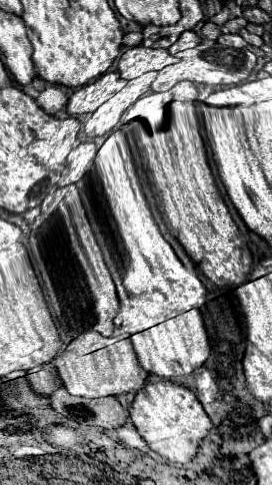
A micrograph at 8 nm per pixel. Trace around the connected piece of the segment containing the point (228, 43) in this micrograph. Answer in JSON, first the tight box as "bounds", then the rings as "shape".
{"bounds":[218,34,248,49],"shape":[[[222,34],[218,38],[218,43],[223,47],[233,49],[242,49],[248,46],[239,34]]]}

